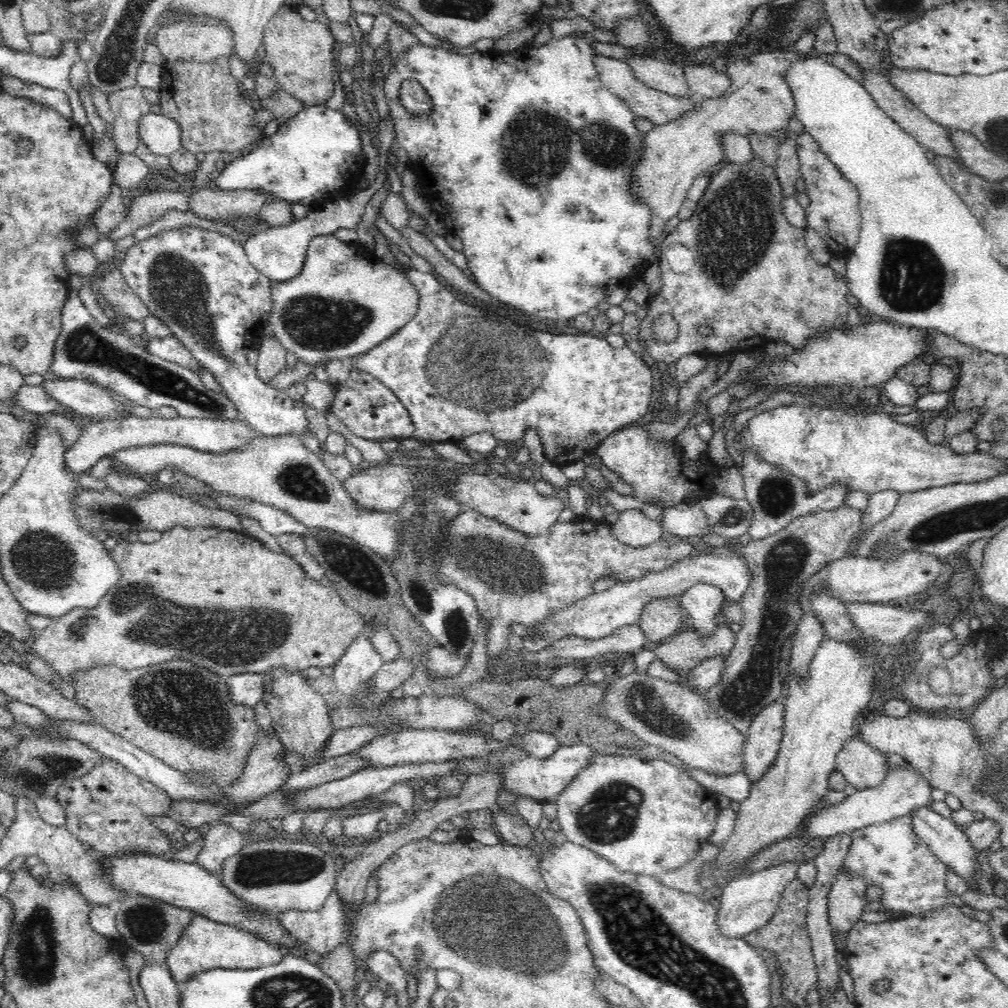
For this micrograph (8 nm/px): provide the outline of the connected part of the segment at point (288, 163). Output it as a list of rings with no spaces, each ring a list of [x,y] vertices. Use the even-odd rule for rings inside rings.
[[[325,104],[314,105],[280,124],[274,136],[264,136],[258,148],[227,163],[209,188],[262,189],[291,204],[312,206],[358,188],[362,182],[363,158],[359,131],[346,115]]]

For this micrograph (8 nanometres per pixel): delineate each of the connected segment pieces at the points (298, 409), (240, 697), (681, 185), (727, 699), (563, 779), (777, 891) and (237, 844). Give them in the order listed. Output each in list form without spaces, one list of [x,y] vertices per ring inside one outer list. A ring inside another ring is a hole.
[[[184,226],[161,231],[146,240],[136,242],[119,267],[125,281],[146,304],[149,312],[170,328],[172,336],[182,341],[182,345],[190,350],[201,368],[214,375],[235,404],[240,416],[258,435],[294,434],[302,438],[304,432],[312,430],[306,418],[303,401],[292,400],[286,391],[273,389],[262,381],[256,374],[256,368],[251,367],[246,359],[253,340],[260,336],[260,330],[268,324],[273,300],[271,280],[254,268],[247,258],[244,245],[219,232]]]
[[[239,673],[227,677],[226,683],[234,703],[252,708],[262,703],[266,684],[264,674]]]
[[[776,50],[752,55],[746,59],[729,58],[726,73],[731,79],[730,88],[718,98],[695,97],[695,105],[684,116],[672,122],[655,126],[644,134],[644,152],[634,166],[633,194],[646,204],[652,212],[650,222],[651,242],[658,246],[667,222],[680,213],[685,197],[696,177],[724,160],[722,134],[735,132],[742,136],[748,134],[776,134],[778,130],[788,129],[788,121],[794,118],[796,107],[794,93],[786,81],[786,72],[792,68],[794,60],[819,56],[828,64],[845,72],[850,78],[864,85],[862,69],[858,63],[848,59],[848,55],[815,52]]]
[[[848,506],[804,515],[792,520],[772,536],[751,540],[746,545],[724,544],[747,562],[751,579],[740,600],[743,618],[736,627],[735,645],[726,657],[727,666],[721,682],[701,694],[721,718],[733,725],[747,739],[754,716],[780,698],[785,676],[778,668],[782,646],[798,630],[798,622],[807,612],[798,598],[804,582],[822,566],[840,560],[846,554],[851,538],[858,532],[863,511]]]
[[[573,744],[573,745],[561,745],[552,756],[548,758],[539,759],[534,757],[524,758],[524,760],[518,760],[518,762],[512,762],[508,764],[504,770],[502,770],[502,779],[504,779],[503,788],[510,794],[514,794],[519,798],[530,797],[539,801],[540,803],[556,801],[562,792],[569,786],[570,782],[578,776],[580,770],[584,770],[590,760],[594,758],[594,748],[590,745]]]
[[[806,859],[801,861],[784,861],[756,872],[744,874],[732,879],[724,888],[718,904],[718,927],[723,936],[727,938],[745,938],[746,935],[760,930],[774,914],[784,888],[798,876],[800,864],[805,864]]]
[[[215,821],[210,830],[204,834],[202,852],[198,852],[196,863],[214,874],[219,874],[223,862],[238,854],[245,842],[241,832],[230,823]]]

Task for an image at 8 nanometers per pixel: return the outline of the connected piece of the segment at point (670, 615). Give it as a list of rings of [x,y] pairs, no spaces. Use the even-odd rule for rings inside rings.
[[[682,595],[652,599],[639,618],[640,628],[651,643],[658,643],[682,630],[688,623],[685,608],[680,604]]]

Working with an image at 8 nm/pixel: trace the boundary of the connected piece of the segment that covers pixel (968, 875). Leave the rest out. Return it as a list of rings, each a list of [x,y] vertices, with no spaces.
[[[927,806],[922,808],[916,808],[912,814],[912,825],[914,825],[914,833],[916,833],[922,842],[925,842],[929,849],[949,868],[952,872],[955,872],[958,876],[961,876],[970,888],[978,890],[980,886],[976,881],[982,872],[980,868],[980,862],[978,862],[978,851],[972,847],[968,835],[964,833],[964,830],[957,825],[951,817],[945,818],[942,815],[928,809]]]

